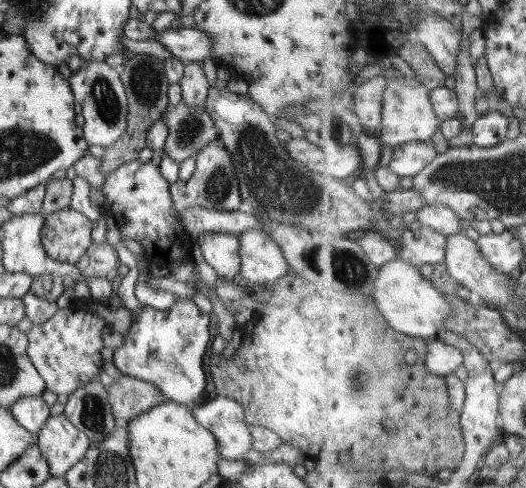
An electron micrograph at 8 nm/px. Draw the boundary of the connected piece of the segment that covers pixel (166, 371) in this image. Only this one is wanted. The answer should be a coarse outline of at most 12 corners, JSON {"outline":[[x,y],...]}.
{"outline":[[191,299],[130,310],[113,362],[193,405],[210,313]]}

